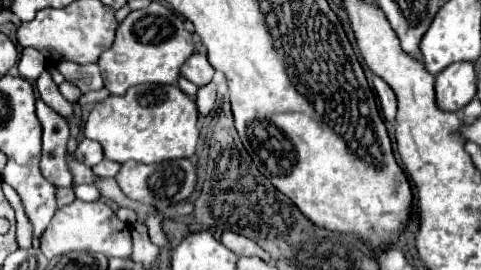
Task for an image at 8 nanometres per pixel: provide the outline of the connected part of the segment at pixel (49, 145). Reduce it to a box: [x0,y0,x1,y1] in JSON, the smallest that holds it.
[36,101,72,187]

